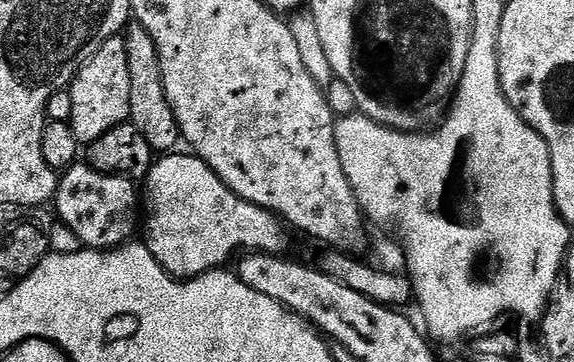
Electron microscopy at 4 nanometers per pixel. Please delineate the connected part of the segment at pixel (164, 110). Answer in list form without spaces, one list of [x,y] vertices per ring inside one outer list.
[[[134,22],[125,29],[124,45],[130,69],[129,121],[142,131],[146,142],[149,142],[155,153],[169,153],[175,149],[173,147],[176,144],[179,145],[180,135],[177,120],[166,98],[161,59],[158,58],[156,43],[142,25]]]

